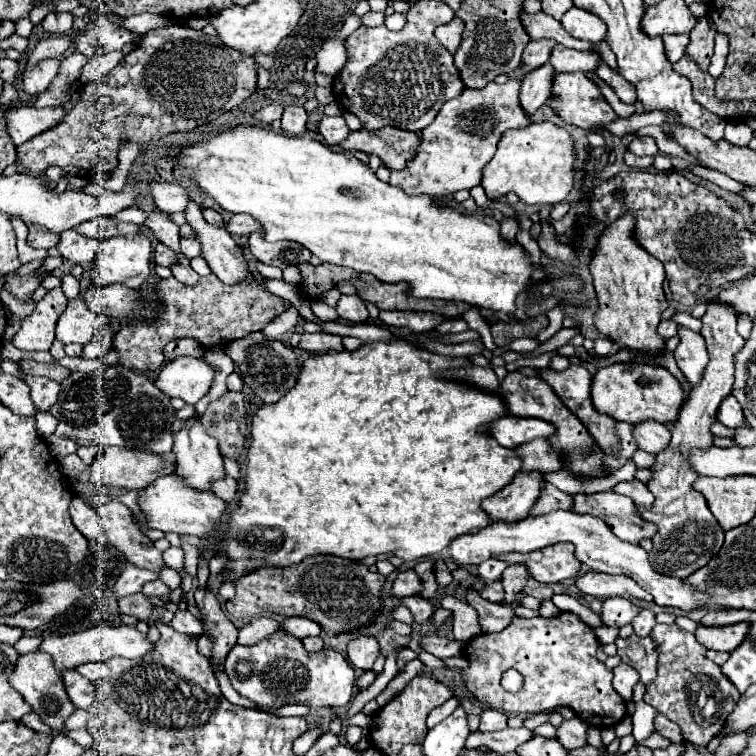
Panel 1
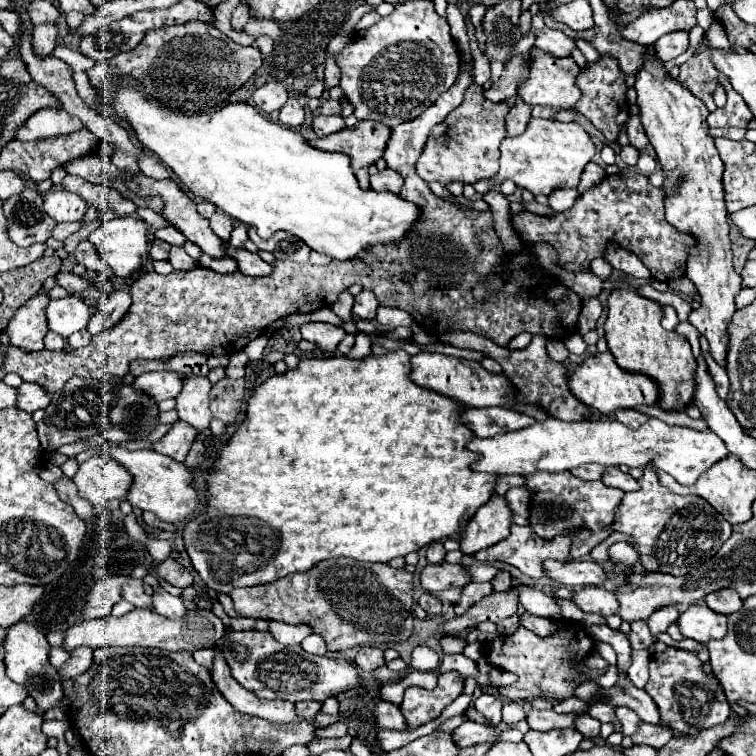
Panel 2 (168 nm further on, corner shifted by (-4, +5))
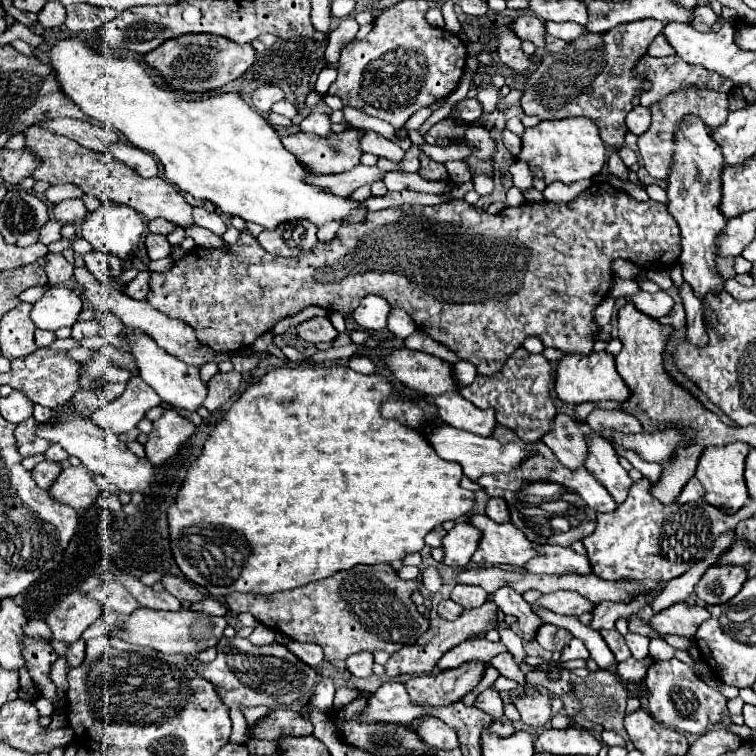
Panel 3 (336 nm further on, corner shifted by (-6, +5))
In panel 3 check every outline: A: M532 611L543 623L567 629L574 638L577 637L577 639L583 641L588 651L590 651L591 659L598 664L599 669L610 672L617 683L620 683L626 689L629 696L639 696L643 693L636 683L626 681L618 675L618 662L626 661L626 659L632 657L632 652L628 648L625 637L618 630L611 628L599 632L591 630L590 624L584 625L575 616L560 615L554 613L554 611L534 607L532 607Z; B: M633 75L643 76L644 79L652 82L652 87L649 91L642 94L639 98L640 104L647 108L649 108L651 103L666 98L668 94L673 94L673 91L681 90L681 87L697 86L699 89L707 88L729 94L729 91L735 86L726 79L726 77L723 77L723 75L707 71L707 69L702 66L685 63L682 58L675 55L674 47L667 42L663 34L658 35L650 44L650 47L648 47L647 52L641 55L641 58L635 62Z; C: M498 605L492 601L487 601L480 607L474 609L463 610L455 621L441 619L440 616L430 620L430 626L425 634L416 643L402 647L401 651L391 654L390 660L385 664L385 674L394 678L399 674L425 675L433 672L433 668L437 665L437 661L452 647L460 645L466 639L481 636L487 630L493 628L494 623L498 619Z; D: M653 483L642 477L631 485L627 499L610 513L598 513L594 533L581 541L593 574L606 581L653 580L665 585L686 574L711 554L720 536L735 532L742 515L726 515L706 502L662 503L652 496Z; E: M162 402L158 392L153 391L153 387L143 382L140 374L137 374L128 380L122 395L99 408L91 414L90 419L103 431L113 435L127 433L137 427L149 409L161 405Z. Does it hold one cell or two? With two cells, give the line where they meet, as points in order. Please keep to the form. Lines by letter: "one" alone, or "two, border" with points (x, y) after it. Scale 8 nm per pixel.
A: two, border (599, 632), (608, 647), (618, 661)
B: two, border (646, 52), (656, 57), (674, 55)
C: one
D: one
E: one

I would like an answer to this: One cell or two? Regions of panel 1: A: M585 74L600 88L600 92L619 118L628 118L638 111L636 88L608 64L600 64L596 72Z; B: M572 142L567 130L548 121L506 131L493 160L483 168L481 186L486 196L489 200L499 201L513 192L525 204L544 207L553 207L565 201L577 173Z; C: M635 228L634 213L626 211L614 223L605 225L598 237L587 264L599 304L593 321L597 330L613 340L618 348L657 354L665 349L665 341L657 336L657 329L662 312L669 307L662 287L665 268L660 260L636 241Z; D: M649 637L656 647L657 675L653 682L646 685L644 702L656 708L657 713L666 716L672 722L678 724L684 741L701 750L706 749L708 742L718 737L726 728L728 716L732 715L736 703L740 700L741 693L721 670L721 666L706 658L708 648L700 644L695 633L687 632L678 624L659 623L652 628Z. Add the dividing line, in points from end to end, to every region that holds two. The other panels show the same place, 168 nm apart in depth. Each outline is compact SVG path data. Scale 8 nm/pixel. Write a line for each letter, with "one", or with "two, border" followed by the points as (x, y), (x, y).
A: two, border (595, 72), (624, 102), (636, 104)
B: one
C: one
D: one

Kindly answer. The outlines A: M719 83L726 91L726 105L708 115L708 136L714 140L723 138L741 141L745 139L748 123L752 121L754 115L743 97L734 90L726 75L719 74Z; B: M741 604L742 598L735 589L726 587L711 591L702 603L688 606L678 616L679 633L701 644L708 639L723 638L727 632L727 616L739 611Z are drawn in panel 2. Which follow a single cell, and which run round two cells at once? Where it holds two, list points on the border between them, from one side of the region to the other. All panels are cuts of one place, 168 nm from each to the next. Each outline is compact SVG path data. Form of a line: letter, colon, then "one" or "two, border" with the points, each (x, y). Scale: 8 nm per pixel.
A: two, border (709, 128), (731, 125), (745, 130)
B: two, border (702, 603), (714, 610), (726, 616)

